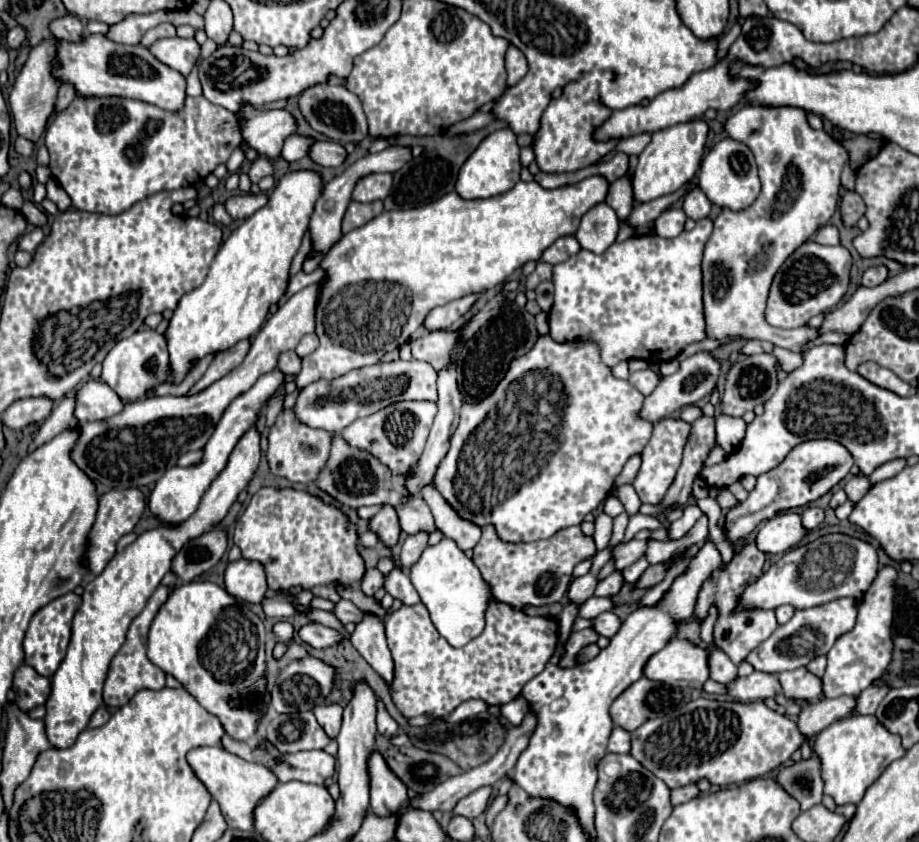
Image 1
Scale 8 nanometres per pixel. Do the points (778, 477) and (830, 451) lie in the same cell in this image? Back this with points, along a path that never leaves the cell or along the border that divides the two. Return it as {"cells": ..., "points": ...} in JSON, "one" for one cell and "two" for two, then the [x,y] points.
{"cells":"one","points":[[791,475]]}

